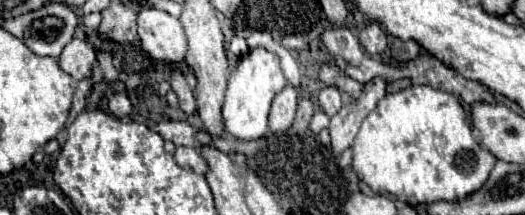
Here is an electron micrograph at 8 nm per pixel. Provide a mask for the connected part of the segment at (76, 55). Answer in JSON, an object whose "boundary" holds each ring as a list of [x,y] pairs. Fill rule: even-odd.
{"boundary":[[[72,38],[64,46],[62,54],[58,56],[60,68],[76,80],[82,80],[82,78],[90,76],[94,62],[96,62],[94,48],[90,48],[84,40],[78,40],[78,38]]]}

